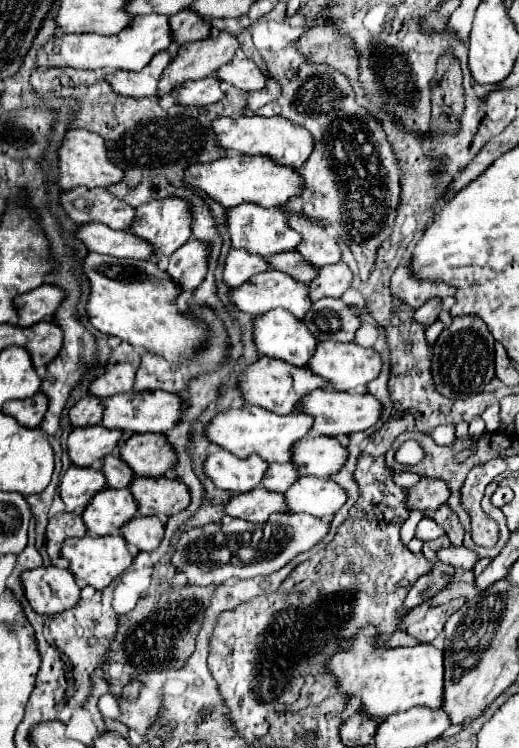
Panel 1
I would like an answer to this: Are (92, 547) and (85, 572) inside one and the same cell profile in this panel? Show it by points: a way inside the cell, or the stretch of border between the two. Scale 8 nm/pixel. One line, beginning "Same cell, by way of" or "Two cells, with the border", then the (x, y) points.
Same cell, by way of (93, 564)

